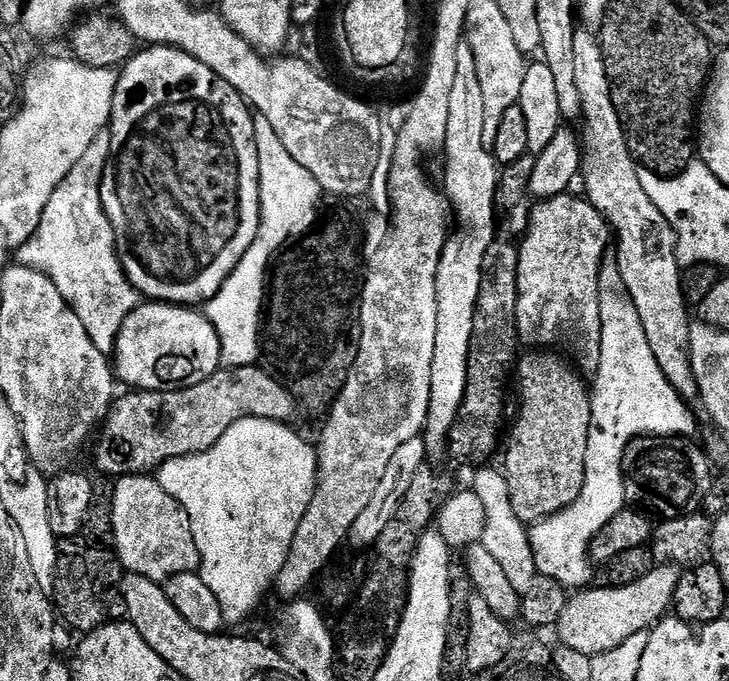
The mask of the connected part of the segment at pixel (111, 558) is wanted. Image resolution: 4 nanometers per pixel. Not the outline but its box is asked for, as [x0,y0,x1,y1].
[54,542,124,634]

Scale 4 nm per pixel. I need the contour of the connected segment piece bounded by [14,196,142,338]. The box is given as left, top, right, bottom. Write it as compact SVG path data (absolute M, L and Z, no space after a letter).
M53 196L52 200L48 204L48 209L42 214L40 219L40 228L36 231L35 236L31 240L27 240L21 248L15 249L14 252L15 263L26 266L27 268L33 268L35 272L42 272L49 280L52 280L58 290L62 294L64 301L72 307L78 314L78 318L82 322L82 326L86 326L86 330L92 337L99 337L99 332L104 332L107 328L111 330L119 330L121 326L126 322L126 318L134 309L140 307L142 303L142 297L137 292L136 287L128 281L128 276L124 272L124 267L120 265L120 256L116 253L116 231L112 229L112 223L108 217L108 211L104 208L104 204L84 204L84 196L80 196L80 200L68 200L68 196Z

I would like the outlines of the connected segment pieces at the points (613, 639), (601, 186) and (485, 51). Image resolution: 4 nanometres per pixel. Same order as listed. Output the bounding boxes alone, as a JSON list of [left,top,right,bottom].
[[559,566,681,657],[574,26,696,398],[466,14,526,146]]

